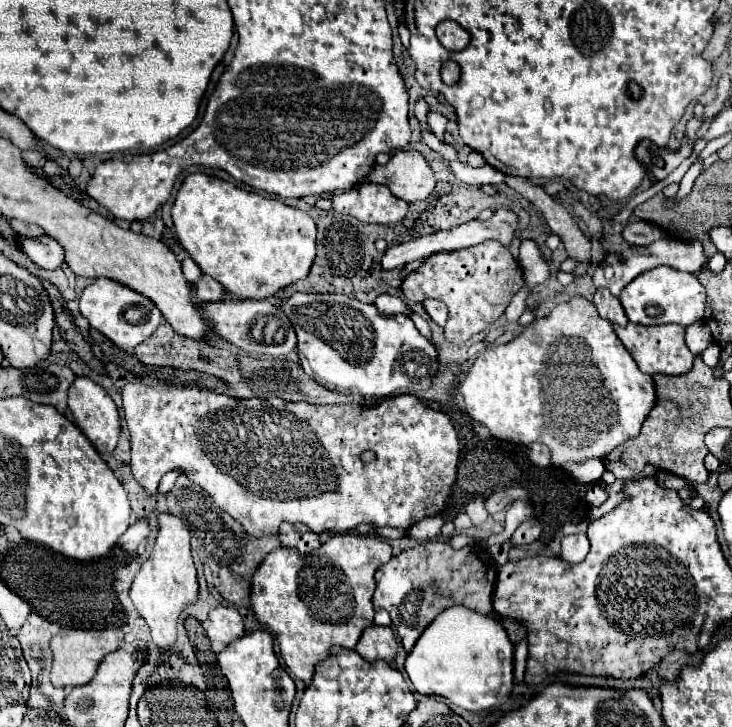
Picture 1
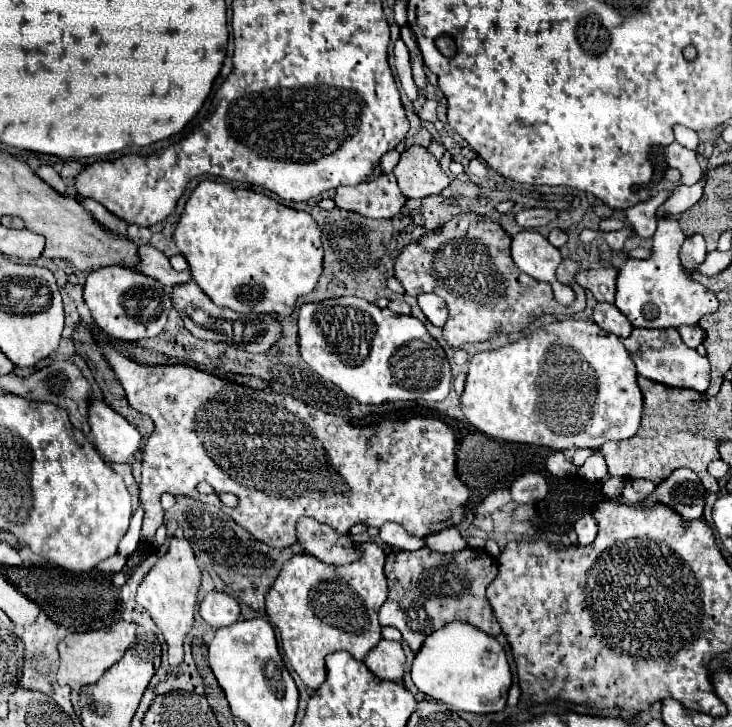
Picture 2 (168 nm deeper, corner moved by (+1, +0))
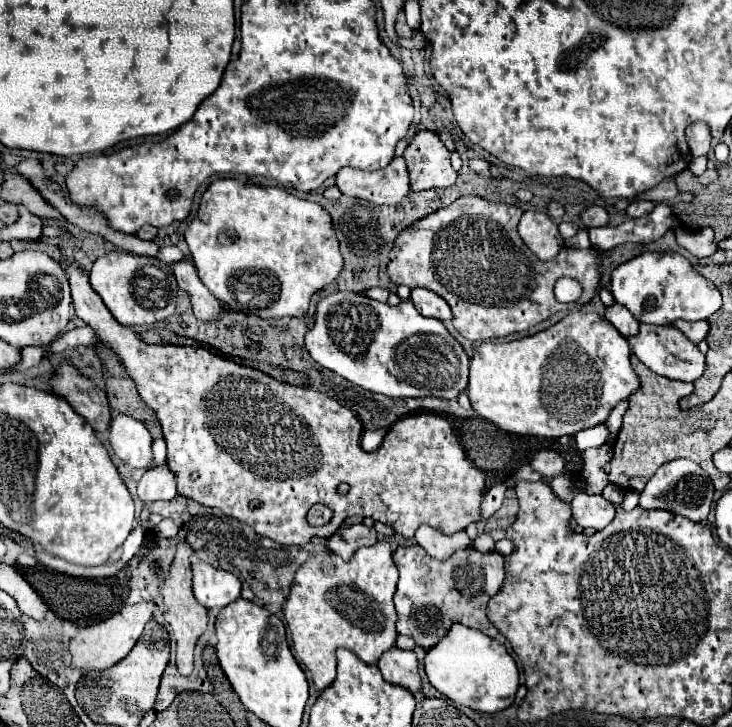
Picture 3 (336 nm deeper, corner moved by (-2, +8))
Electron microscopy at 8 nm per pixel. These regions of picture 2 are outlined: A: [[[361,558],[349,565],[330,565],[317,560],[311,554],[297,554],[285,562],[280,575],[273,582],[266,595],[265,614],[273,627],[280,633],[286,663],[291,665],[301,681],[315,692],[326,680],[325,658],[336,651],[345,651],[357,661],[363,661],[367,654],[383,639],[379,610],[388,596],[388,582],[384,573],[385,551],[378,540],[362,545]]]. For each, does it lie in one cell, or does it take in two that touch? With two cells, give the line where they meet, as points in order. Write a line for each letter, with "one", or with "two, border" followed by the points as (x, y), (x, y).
A: one

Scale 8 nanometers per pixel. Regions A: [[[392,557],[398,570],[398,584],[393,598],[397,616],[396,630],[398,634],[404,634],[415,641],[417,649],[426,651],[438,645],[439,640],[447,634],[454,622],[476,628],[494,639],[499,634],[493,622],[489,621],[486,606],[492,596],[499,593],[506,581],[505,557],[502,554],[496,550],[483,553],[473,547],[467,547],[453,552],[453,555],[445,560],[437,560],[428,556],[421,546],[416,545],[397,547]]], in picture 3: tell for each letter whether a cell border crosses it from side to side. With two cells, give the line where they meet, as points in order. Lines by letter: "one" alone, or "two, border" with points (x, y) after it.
A: one

